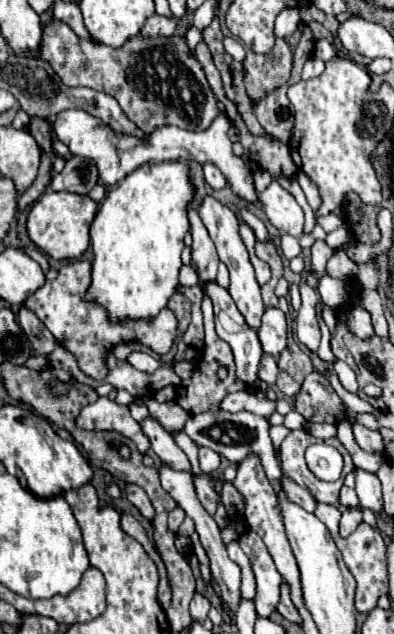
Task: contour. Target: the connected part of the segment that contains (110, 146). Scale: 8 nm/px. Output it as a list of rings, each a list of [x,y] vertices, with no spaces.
[[[83,109],[61,111],[57,115],[55,123],[53,123],[55,137],[59,141],[63,141],[71,149],[73,155],[89,157],[89,159],[95,161],[97,171],[99,171],[99,179],[105,185],[117,185],[127,173],[131,173],[131,169],[137,169],[139,165],[143,165],[143,161],[171,161],[171,159],[181,159],[181,161],[189,159],[189,161],[199,161],[199,163],[215,161],[215,165],[219,165],[219,169],[223,169],[223,173],[225,173],[227,181],[231,183],[235,195],[243,197],[249,203],[255,203],[257,191],[253,187],[251,173],[247,171],[241,157],[233,155],[227,129],[229,129],[229,119],[225,115],[219,115],[201,133],[165,125],[165,127],[157,127],[153,133],[149,133],[145,139],[141,139],[141,137],[131,137],[131,135],[113,131],[99,117],[93,117],[93,115],[85,113]]]

